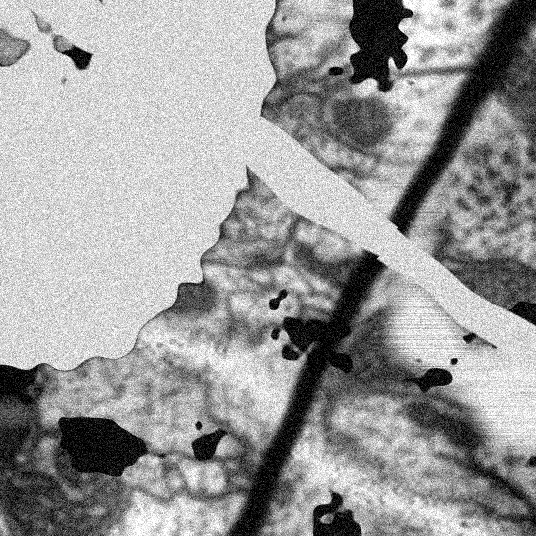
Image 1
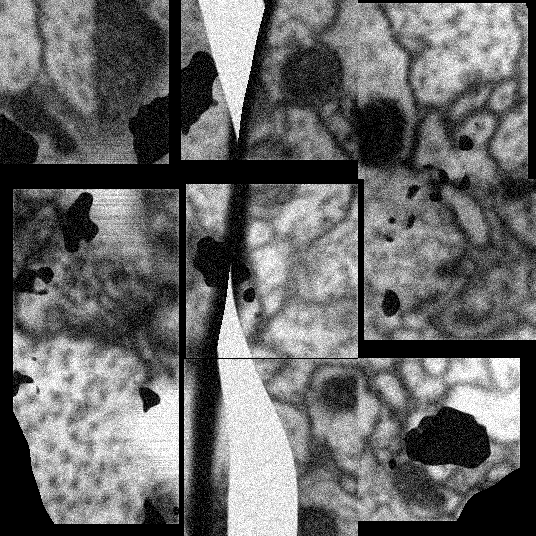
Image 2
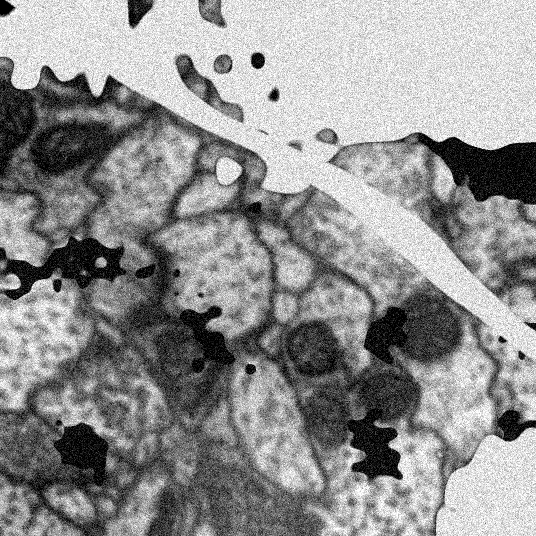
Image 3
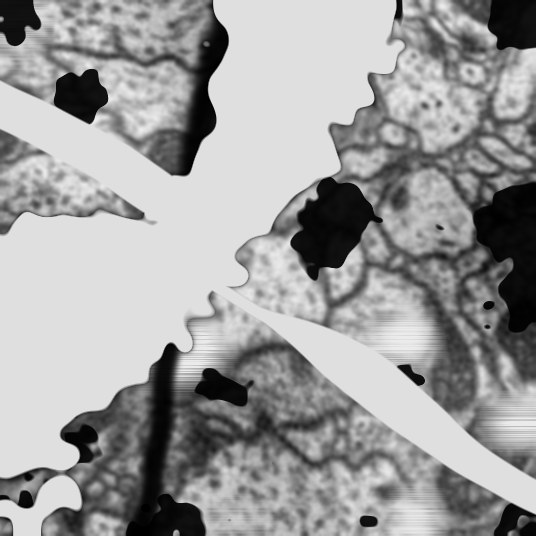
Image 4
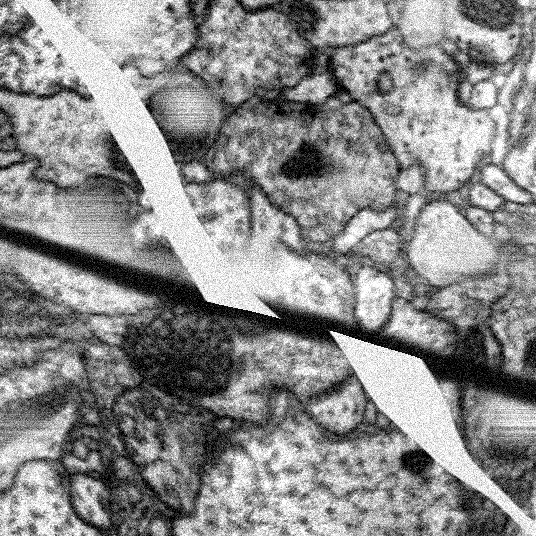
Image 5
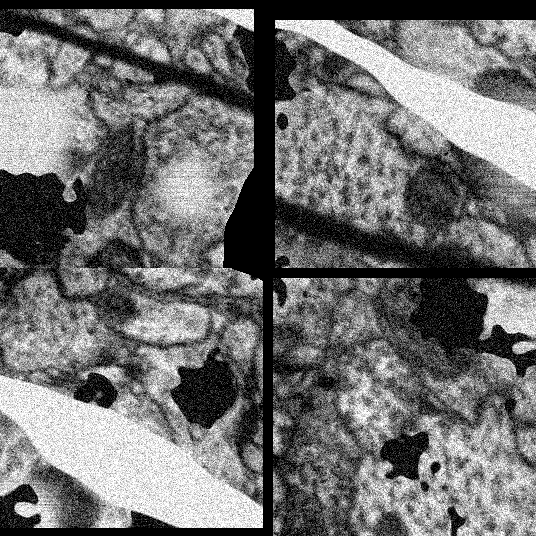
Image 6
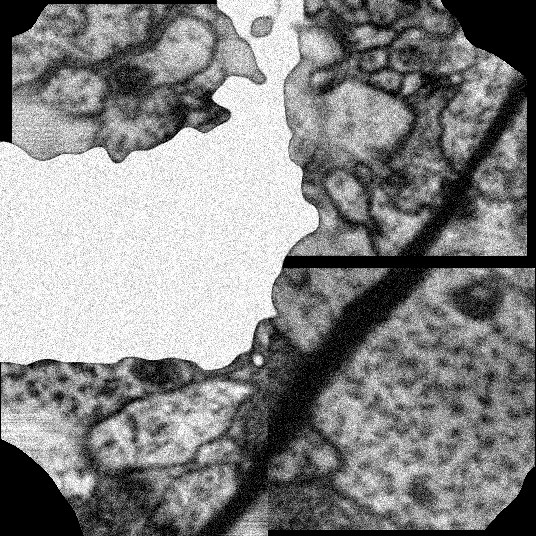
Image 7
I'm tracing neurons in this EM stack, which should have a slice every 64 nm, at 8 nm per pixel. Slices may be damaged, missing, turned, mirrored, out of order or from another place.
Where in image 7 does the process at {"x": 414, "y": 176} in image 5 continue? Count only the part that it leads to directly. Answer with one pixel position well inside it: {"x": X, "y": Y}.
{"x": 322, "y": 77}

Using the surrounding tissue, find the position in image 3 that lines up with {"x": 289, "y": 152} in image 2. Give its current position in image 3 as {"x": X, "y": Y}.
{"x": 331, "y": 340}

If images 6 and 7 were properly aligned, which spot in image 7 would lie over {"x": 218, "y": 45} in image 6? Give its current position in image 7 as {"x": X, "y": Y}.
{"x": 371, "y": 35}

